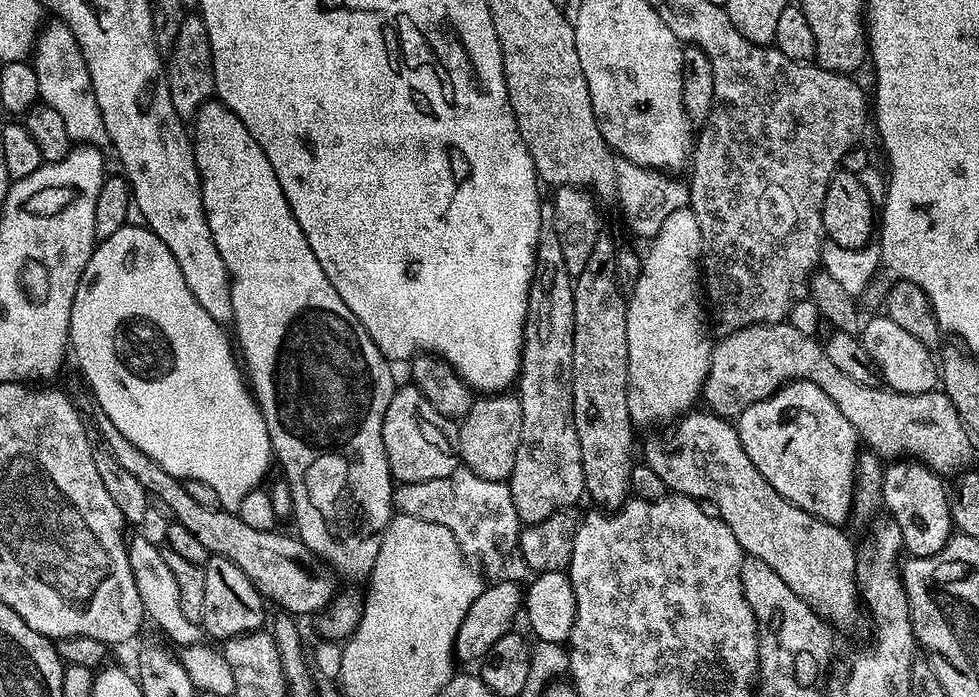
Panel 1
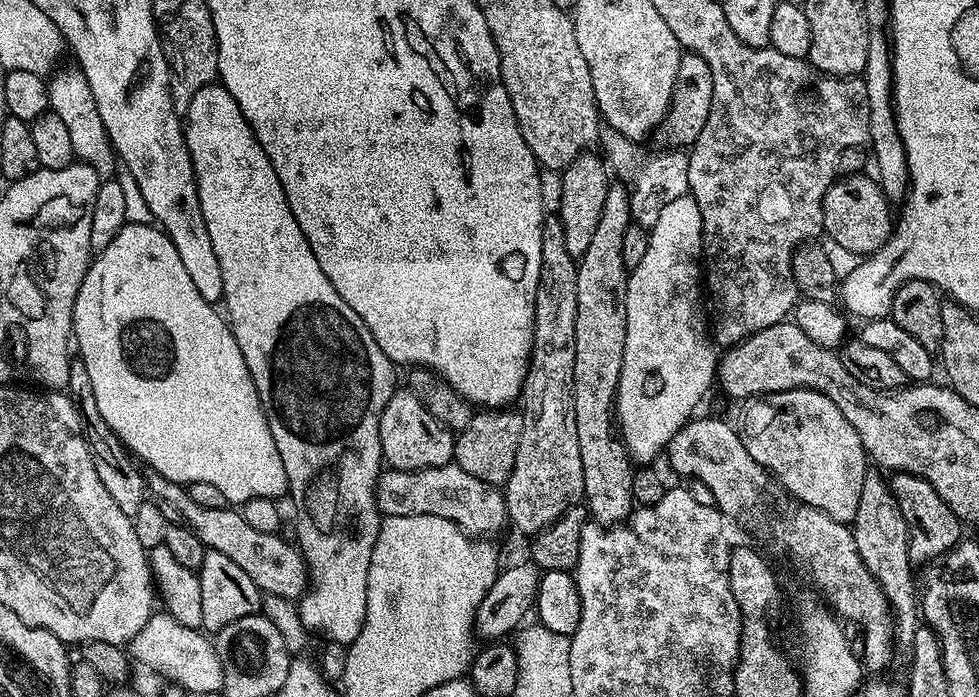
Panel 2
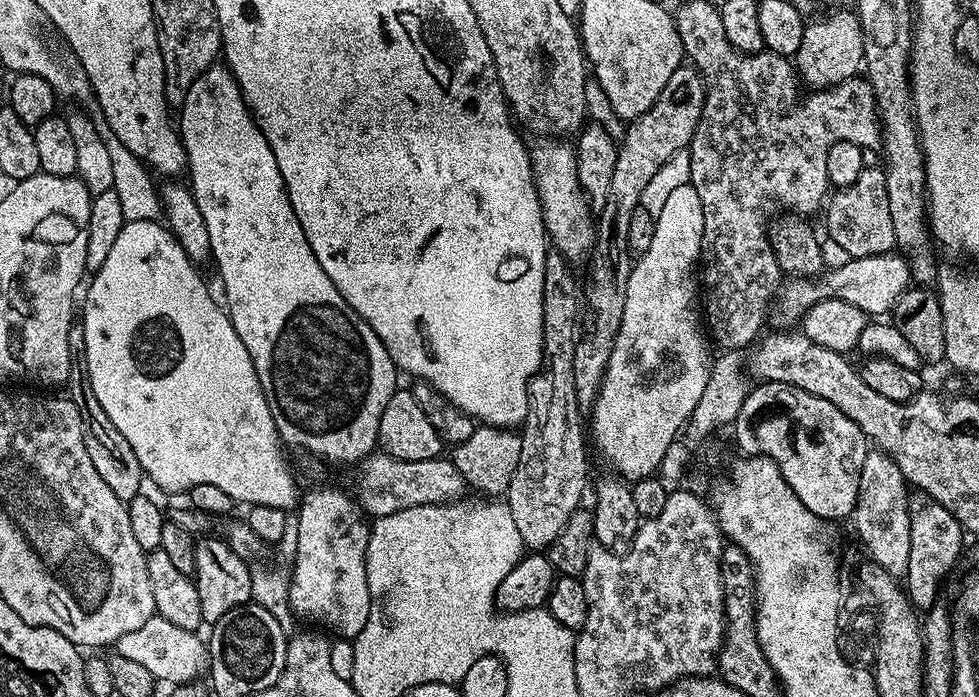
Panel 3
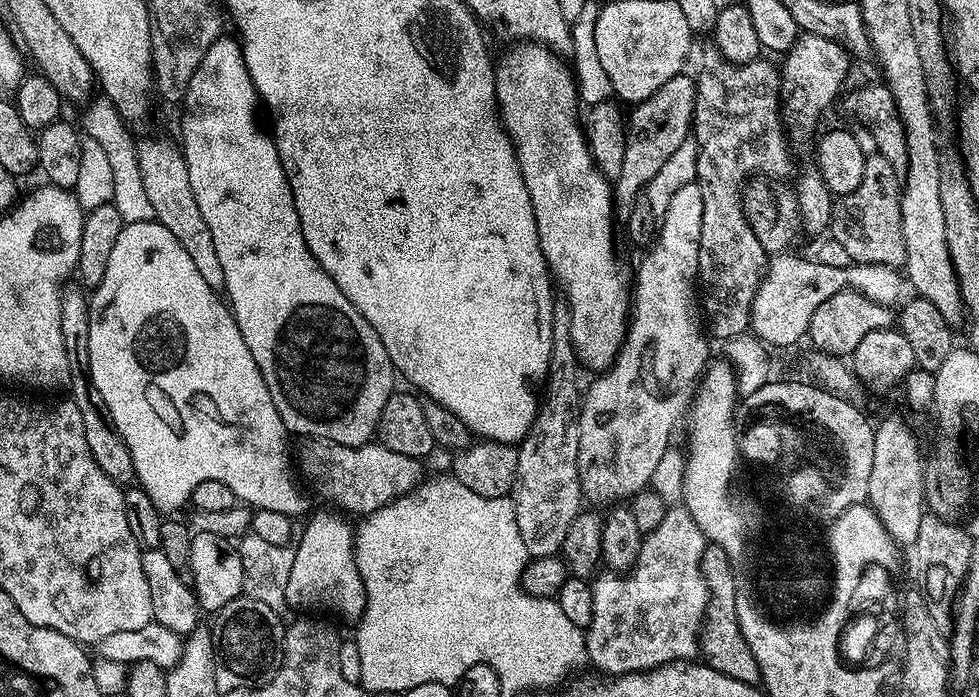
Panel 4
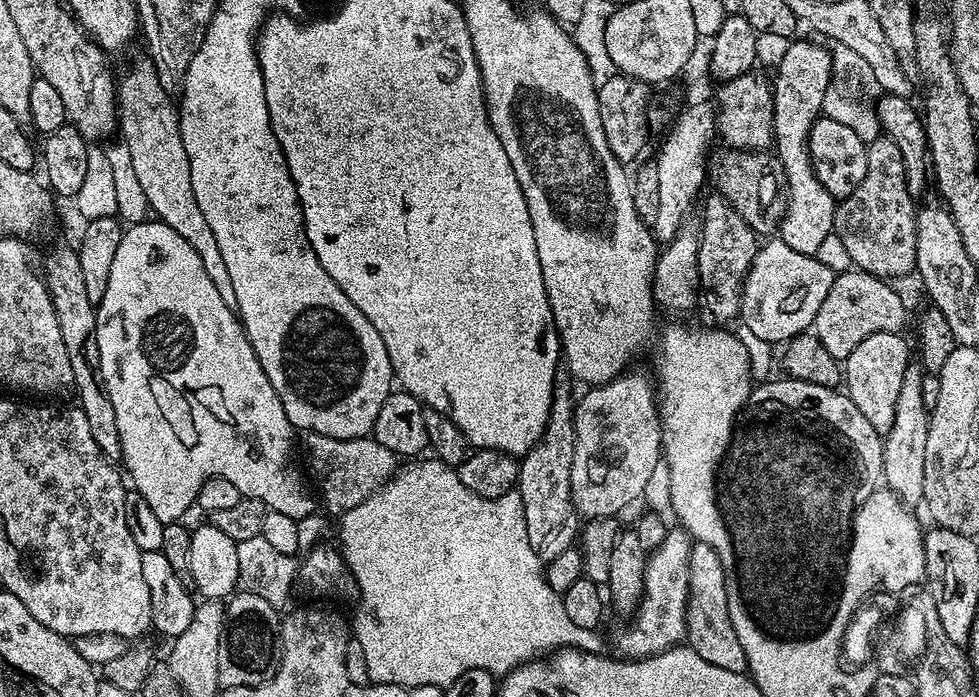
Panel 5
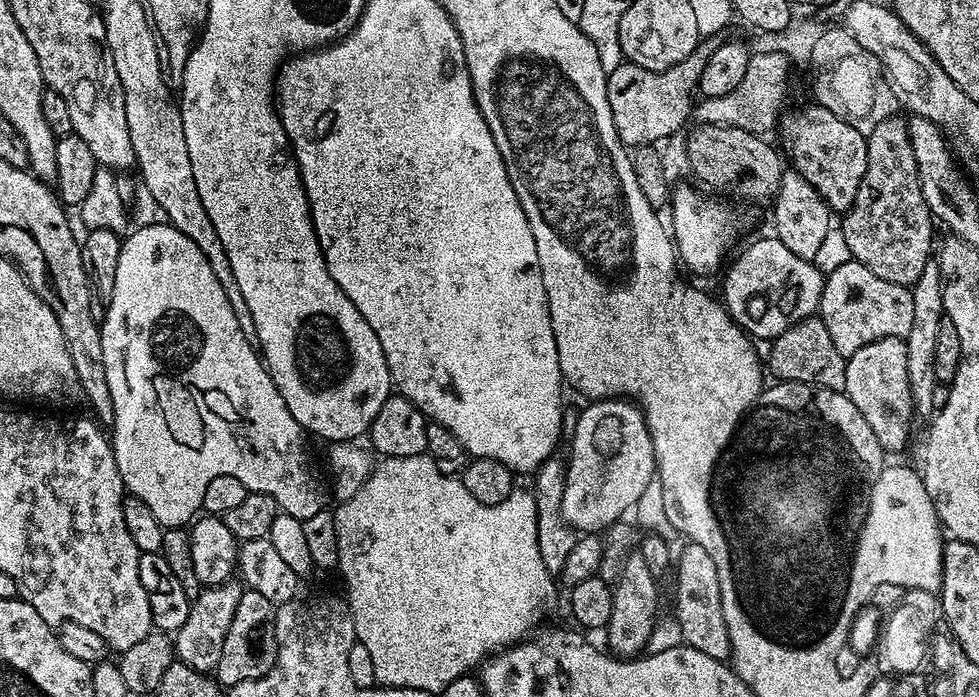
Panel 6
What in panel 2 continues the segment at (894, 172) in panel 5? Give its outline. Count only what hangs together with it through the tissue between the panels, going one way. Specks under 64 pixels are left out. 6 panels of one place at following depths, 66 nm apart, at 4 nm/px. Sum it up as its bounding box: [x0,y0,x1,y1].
[824,174,894,257]

